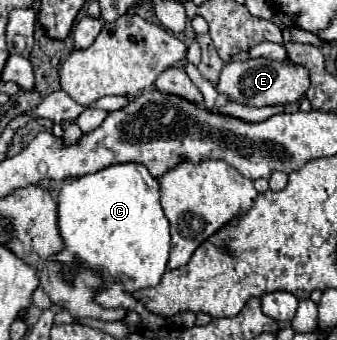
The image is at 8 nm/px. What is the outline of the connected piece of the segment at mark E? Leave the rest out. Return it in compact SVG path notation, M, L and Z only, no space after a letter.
M255 58L255 60L243 60L243 62L229 62L217 82L217 92L225 94L229 100L239 104L251 104L251 106L271 106L271 104L289 104L297 102L305 96L311 80L309 70L301 64L293 64L291 60L267 60L267 58Z

